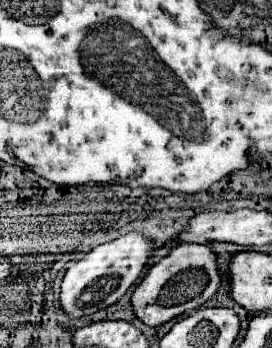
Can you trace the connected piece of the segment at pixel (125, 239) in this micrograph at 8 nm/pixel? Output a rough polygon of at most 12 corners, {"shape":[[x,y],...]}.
{"shape":[[128,232],[90,250],[62,280],[60,304],[88,316],[140,278],[154,242]]}

